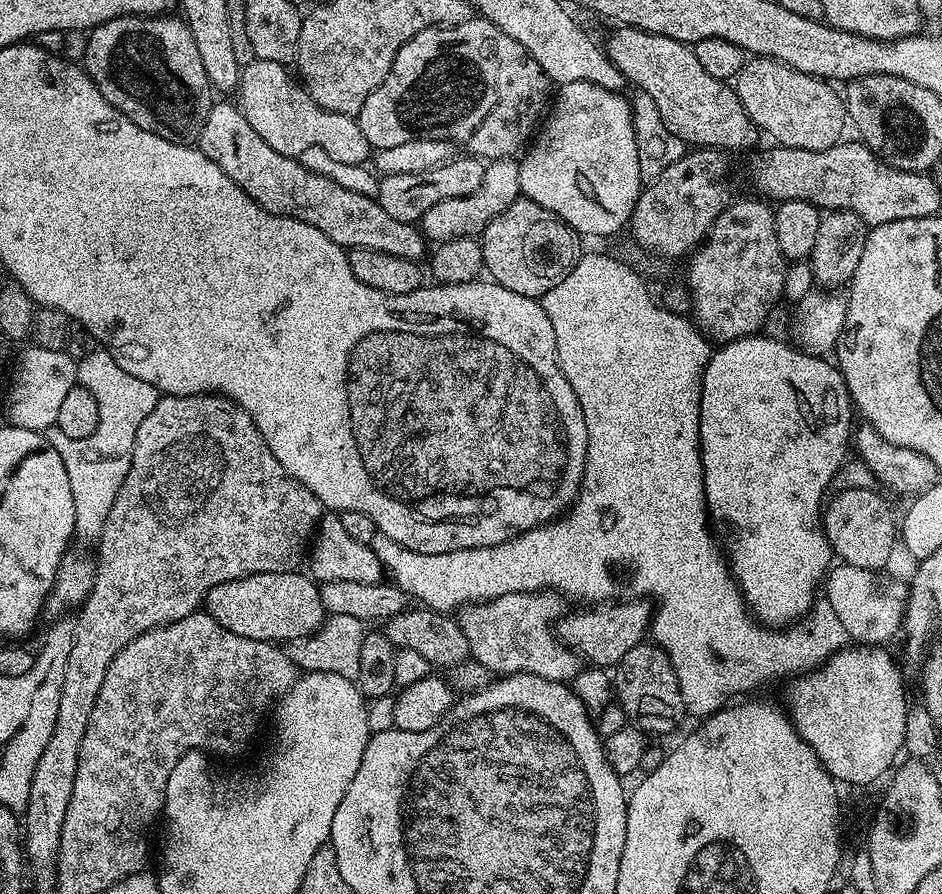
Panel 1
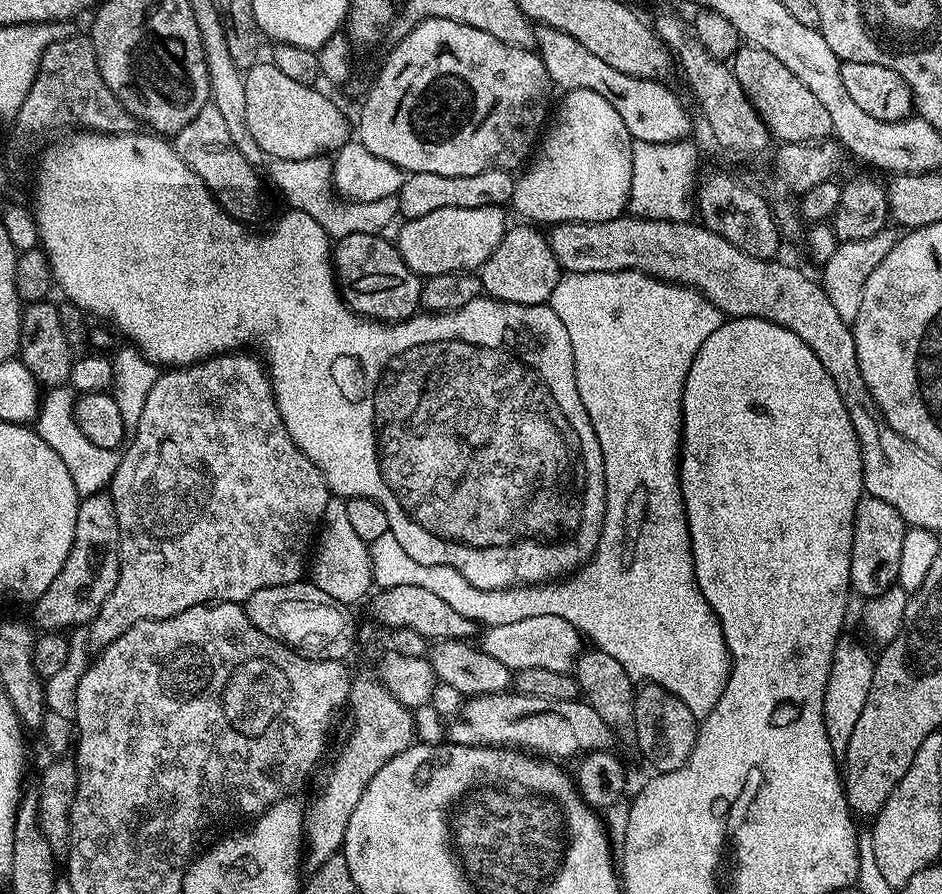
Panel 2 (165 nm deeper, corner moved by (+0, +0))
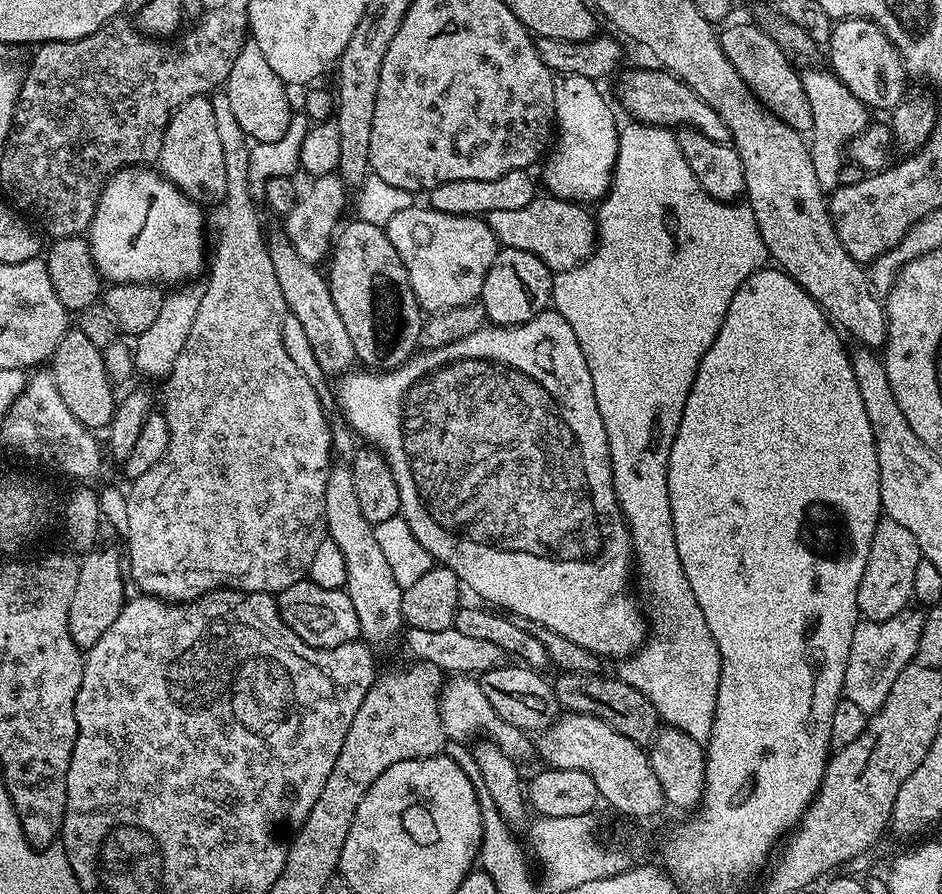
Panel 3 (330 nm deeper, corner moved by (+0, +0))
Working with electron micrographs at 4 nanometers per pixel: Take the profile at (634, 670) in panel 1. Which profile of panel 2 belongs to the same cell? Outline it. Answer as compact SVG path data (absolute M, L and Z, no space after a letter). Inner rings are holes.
M645 683L636 693L634 717L639 755L644 755L656 767L657 773L678 770L686 758L690 758L690 750L694 750L696 741L698 718L690 714L688 707L677 696L670 694L670 690L657 684Z

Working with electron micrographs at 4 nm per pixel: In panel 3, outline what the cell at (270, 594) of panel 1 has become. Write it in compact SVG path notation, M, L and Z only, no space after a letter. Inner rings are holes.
M310 579L294 582L286 591L276 596L276 605L280 611L282 622L315 648L333 648L342 646L346 642L360 636L358 614L354 614L354 602L349 598L347 591L335 588L326 590L326 586L318 586Z

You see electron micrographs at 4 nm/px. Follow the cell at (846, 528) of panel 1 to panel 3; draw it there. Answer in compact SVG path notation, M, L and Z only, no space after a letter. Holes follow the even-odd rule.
M887 518L876 523L870 554L866 558L866 570L858 586L858 610L863 619L886 622L909 607L913 599L914 573L921 558L920 547L918 542L914 542L914 534L910 534L910 530Z

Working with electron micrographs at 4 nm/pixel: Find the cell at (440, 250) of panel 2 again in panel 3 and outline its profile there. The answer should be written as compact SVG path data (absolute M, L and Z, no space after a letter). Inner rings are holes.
M413 206L401 210L387 224L386 231L394 250L398 250L398 258L406 266L406 274L410 278L410 286L425 313L445 312L458 306L475 304L479 301L482 282L486 282L486 274L494 262L498 251L498 241L490 230L487 219L479 216L455 216L442 214L430 206Z

